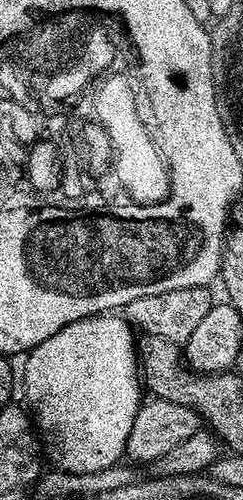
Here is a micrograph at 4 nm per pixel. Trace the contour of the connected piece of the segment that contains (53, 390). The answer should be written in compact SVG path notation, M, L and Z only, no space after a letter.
M96 315L61 327L61 331L57 331L57 335L49 335L49 339L45 339L36 349L30 350L26 354L25 360L27 362L23 365L23 373L21 369L21 389L23 385L24 391L27 392L28 403L26 402L26 404L33 414L34 428L41 438L41 445L45 450L46 460L48 457L52 461L50 464L54 468L64 469L66 473L96 473L120 464L120 461L124 458L129 431L133 429L133 419L137 415L141 404L141 396L139 397L141 374L137 368L136 358L133 356L133 346L137 341L137 337L134 337L134 335L136 336L132 326L127 324L126 317L122 315Z

